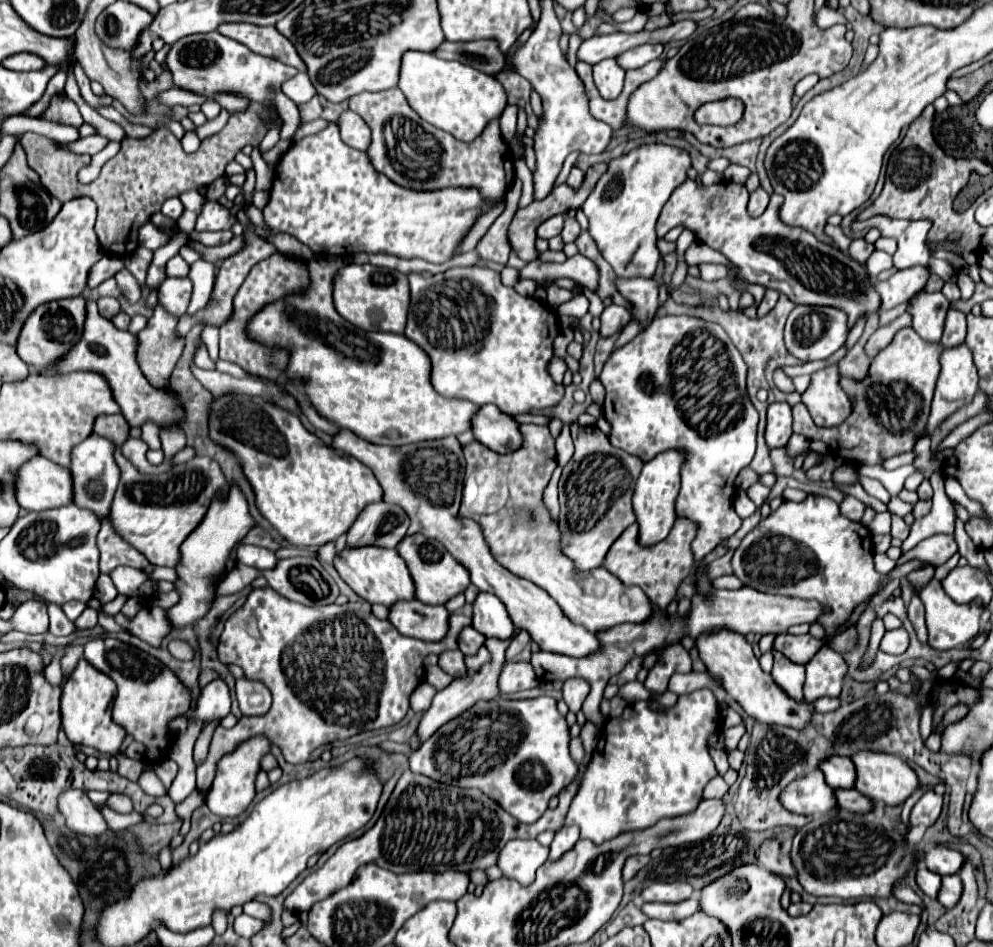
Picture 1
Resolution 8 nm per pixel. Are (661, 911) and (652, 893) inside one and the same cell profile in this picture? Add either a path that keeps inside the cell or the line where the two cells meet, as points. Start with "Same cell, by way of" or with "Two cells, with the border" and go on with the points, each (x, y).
Two cells, with the border (640, 902), (680, 903), (689, 900), (696, 892)

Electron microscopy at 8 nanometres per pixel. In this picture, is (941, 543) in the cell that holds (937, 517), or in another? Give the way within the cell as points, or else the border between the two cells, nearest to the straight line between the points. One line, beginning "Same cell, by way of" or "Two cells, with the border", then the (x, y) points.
Two cells, with the border (902, 555), (907, 554), (912, 548), (917, 546), (917, 543), (930, 538), (930, 536), (941, 533), (953, 535)

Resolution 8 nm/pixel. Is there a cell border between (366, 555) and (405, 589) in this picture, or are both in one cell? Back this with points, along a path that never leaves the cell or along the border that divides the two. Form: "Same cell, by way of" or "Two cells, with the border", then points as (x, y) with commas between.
Same cell, by way of (384, 577)

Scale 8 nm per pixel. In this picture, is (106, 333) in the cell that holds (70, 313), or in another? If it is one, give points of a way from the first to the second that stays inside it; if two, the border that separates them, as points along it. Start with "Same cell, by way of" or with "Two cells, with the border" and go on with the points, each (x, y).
Two cells, with the border (51, 365), (58, 358), (61, 358), (61, 355), (66, 354), (72, 348), (73, 343), (77, 343), (77, 339), (80, 339), (86, 315), (85, 300)

